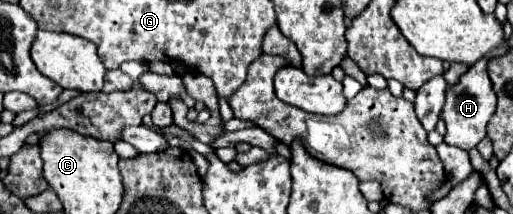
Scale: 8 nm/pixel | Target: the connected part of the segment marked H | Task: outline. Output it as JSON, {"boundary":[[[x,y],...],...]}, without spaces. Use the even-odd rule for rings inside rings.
{"boundary":[[[480,59],[470,67],[468,73],[460,77],[460,81],[446,91],[446,103],[442,109],[442,117],[446,123],[444,143],[460,147],[464,151],[474,149],[486,137],[486,125],[496,111],[496,93],[492,91],[492,83],[486,73],[486,61]]]}

